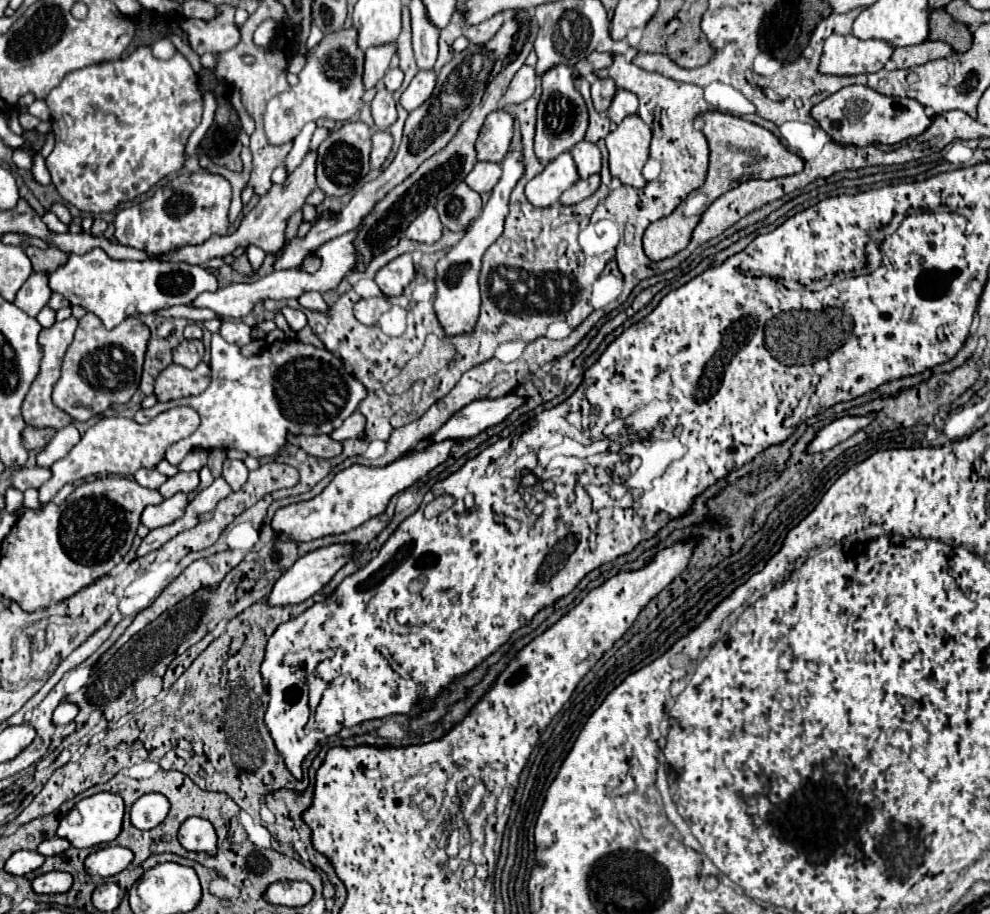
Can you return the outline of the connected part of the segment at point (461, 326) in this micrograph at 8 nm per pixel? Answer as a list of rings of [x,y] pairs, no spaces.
[[[518,150],[510,152],[502,160],[502,178],[494,186],[488,204],[484,206],[482,214],[476,218],[476,222],[466,230],[464,238],[450,248],[436,264],[436,298],[434,298],[434,312],[436,318],[444,330],[446,336],[458,336],[458,334],[470,334],[474,332],[474,326],[480,316],[480,286],[478,286],[478,276],[480,276],[480,266],[482,266],[482,256],[488,250],[492,242],[496,242],[504,230],[504,218],[508,214],[508,198],[520,176],[524,174],[524,164],[522,164],[522,154]]]

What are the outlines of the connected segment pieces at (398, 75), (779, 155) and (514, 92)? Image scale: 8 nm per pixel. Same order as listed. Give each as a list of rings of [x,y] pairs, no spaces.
[[[394,68],[394,70],[388,70],[388,72],[386,72],[386,76],[384,76],[384,86],[386,86],[390,92],[394,92],[394,90],[400,88],[402,80],[404,80],[404,72],[402,72],[400,68]]]
[[[708,110],[700,114],[704,126],[702,132],[710,146],[710,166],[708,166],[708,178],[702,188],[696,190],[696,194],[706,196],[706,206],[710,206],[718,196],[728,192],[734,184],[750,178],[780,178],[780,176],[792,176],[804,170],[804,160],[790,152],[770,130],[742,120],[732,114]]]
[[[522,66],[512,78],[508,92],[502,96],[502,104],[520,104],[530,98],[536,90],[536,70],[532,66]]]

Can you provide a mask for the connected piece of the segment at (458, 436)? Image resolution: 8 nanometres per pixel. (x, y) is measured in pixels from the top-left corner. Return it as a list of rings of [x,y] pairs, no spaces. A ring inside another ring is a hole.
[[[506,394],[502,398],[484,398],[478,402],[470,402],[470,406],[466,406],[466,410],[458,410],[458,414],[454,414],[450,418],[450,422],[446,422],[446,426],[442,426],[442,430],[438,430],[432,438],[436,442],[442,442],[446,438],[454,438],[454,440],[468,440],[480,432],[484,432],[490,426],[500,424],[506,416],[510,416],[518,406],[524,404],[524,396],[522,394]]]

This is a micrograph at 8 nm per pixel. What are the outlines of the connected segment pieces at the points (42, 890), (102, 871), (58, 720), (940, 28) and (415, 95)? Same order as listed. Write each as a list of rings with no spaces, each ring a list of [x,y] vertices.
[[[48,872],[34,878],[32,888],[38,894],[62,894],[72,888],[72,876],[68,872]]]
[[[106,846],[100,848],[96,852],[92,852],[86,858],[86,872],[90,876],[114,876],[118,872],[122,872],[124,868],[128,868],[134,860],[134,854],[130,848],[124,846]]]
[[[62,702],[56,710],[54,710],[54,724],[56,726],[66,726],[68,722],[72,722],[78,714],[78,704],[74,702]]]
[[[944,8],[930,14],[930,40],[944,40],[954,46],[954,52],[966,52],[972,46],[972,34],[966,24],[956,22]]]
[[[420,70],[420,72],[412,78],[410,86],[408,86],[408,88],[402,92],[402,96],[400,96],[402,108],[408,110],[408,112],[412,112],[412,110],[416,110],[418,106],[422,106],[422,104],[430,98],[430,94],[432,94],[432,90],[434,90],[434,84],[436,84],[436,74],[430,72],[430,70]]]

